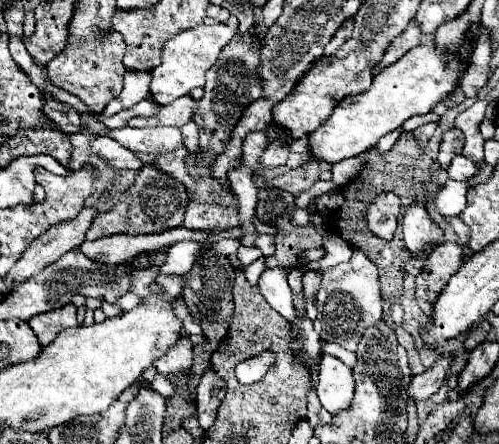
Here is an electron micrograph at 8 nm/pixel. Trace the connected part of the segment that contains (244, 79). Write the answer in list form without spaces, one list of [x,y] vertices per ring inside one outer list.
[[[248,31],[242,37],[234,37],[220,53],[218,61],[206,71],[206,85],[204,95],[198,101],[198,107],[194,111],[194,121],[200,129],[200,147],[204,153],[210,155],[210,159],[216,159],[226,141],[230,139],[230,131],[240,119],[242,111],[248,103],[262,97],[262,81],[258,79],[258,61],[260,61],[260,43],[254,41],[252,31]]]

